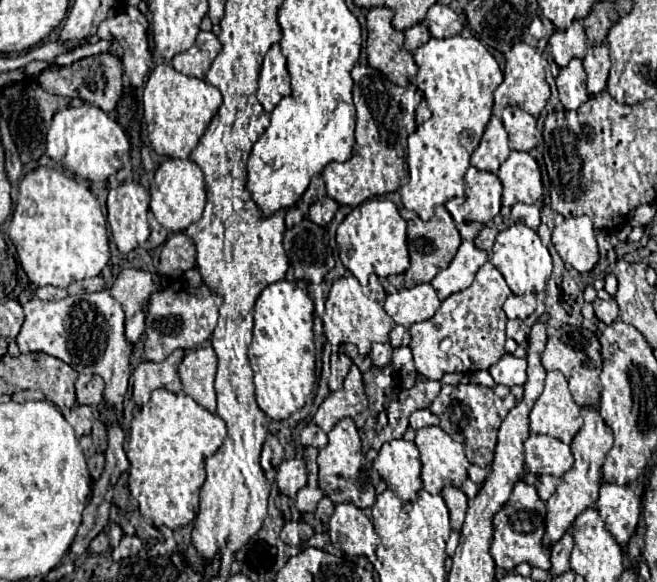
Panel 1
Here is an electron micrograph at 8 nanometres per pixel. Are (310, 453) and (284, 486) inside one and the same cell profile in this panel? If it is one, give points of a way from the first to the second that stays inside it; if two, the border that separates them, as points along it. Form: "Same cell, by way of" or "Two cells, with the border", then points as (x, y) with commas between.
Two cells, with the border (302, 455), (305, 459), (307, 470), (309, 471), (308, 485)

